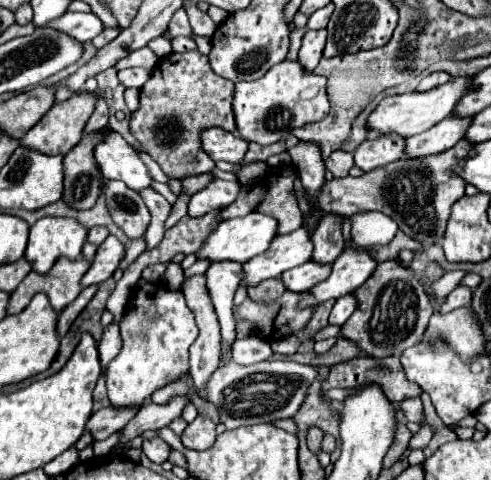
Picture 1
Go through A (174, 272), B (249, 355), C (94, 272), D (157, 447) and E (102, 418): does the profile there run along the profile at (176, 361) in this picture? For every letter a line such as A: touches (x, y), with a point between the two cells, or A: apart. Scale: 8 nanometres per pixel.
A: touches (170, 288)
B: apart
C: apart
D: apart
E: touches (124, 406)

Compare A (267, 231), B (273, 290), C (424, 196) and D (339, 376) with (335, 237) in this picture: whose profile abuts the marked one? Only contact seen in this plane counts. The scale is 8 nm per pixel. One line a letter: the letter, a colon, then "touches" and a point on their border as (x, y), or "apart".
A: apart
B: apart
C: touches (334, 213)
D: apart

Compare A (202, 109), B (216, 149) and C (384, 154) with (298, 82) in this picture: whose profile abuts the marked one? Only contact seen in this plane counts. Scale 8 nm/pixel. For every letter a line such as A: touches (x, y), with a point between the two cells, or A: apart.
A: touches (232, 108)
B: touches (241, 137)
C: apart

